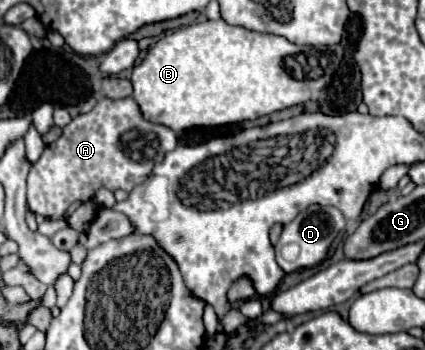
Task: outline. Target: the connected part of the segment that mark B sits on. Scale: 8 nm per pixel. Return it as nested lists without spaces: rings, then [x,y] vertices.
[[[205,20],[167,32],[147,50],[141,64],[131,72],[133,100],[139,104],[145,120],[151,120],[151,124],[163,124],[173,132],[183,132],[193,126],[225,126],[255,120],[311,100],[315,90],[321,90],[331,82],[341,60],[343,48],[339,44],[321,52],[309,46],[291,44],[283,36],[231,26],[225,20]]]

